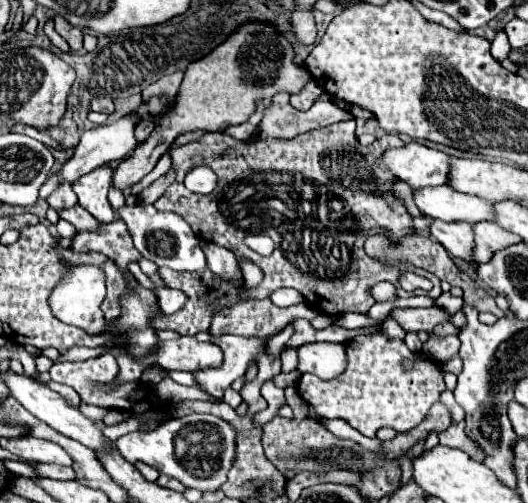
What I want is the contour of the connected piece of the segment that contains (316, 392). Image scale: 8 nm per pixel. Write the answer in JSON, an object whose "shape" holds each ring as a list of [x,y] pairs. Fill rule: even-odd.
{"shape":[[[382,332],[360,334],[360,336],[356,336],[354,340],[350,340],[346,344],[348,366],[346,366],[344,374],[340,374],[340,376],[336,376],[332,380],[320,380],[316,376],[302,376],[300,382],[298,382],[298,394],[304,398],[304,402],[310,408],[314,408],[314,414],[318,418],[344,418],[352,428],[356,428],[358,432],[362,432],[368,438],[374,438],[376,432],[382,426],[390,426],[390,428],[394,428],[398,432],[406,432],[406,430],[418,426],[420,420],[424,420],[430,406],[434,402],[438,402],[442,390],[446,390],[444,380],[442,380],[442,370],[448,370],[448,372],[454,372],[454,374],[460,374],[460,370],[462,370],[460,356],[454,356],[444,366],[436,364],[432,360],[424,360],[424,362],[418,362],[414,366],[414,370],[406,372],[402,368],[402,364],[400,364],[402,358],[406,358],[406,356],[412,356],[412,352],[406,348],[404,340],[398,340],[398,338],[388,340],[388,336],[384,336]]]}

